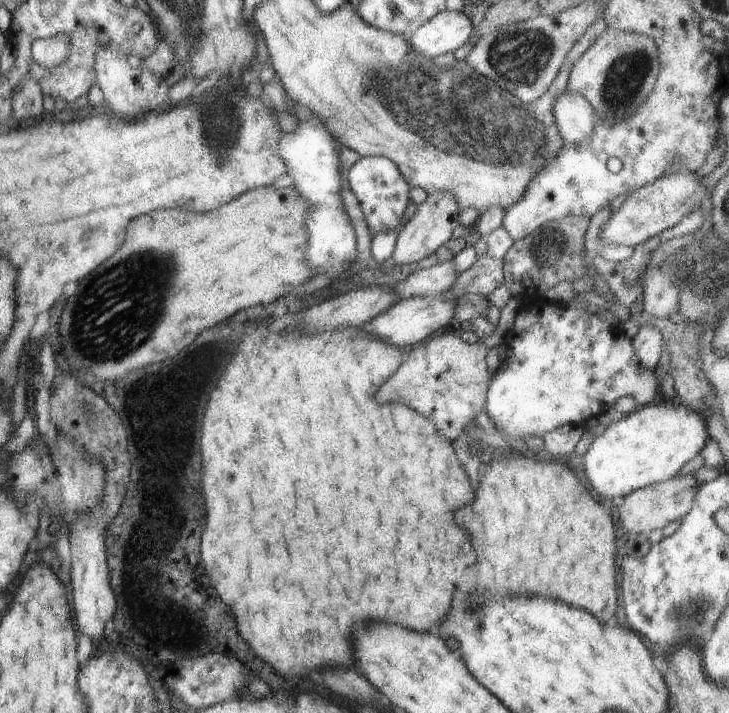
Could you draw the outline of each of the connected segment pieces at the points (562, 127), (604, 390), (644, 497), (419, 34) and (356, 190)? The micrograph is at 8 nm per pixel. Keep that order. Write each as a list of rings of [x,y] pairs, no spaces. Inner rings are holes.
[[[566,90],[554,100],[554,122],[563,144],[578,144],[592,136],[594,112],[590,103],[581,94]]]
[[[527,303],[517,315],[526,316],[530,324],[513,337],[513,359],[499,367],[486,392],[486,412],[498,430],[524,440],[528,436],[544,436],[564,424],[582,424],[588,418],[598,417],[599,412],[612,408],[622,396],[633,397],[638,408],[662,398],[659,376],[655,370],[640,368],[631,339],[609,327],[595,312],[580,307],[570,309],[560,303],[544,308]]]
[[[693,474],[677,475],[662,483],[648,486],[648,488],[640,488],[636,492],[632,492],[630,496],[626,496],[624,504],[620,506],[620,530],[624,532],[634,532],[634,534],[646,534],[654,532],[656,528],[664,528],[664,526],[684,518],[696,500],[696,492],[698,492],[698,482]]]
[[[444,9],[422,24],[409,42],[414,52],[434,59],[438,55],[453,53],[474,37],[474,26],[462,11]]]
[[[377,156],[351,157],[345,175],[348,186],[360,203],[371,236],[376,236],[376,232],[386,232],[386,230],[397,231],[402,226],[404,212],[411,203],[411,186],[408,186],[408,182],[402,178],[393,160]]]

